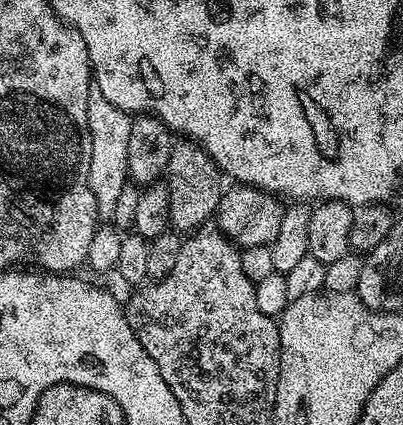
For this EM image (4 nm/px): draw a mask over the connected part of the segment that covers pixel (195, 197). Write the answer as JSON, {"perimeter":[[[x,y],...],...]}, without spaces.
{"perimeter":[[[179,139],[173,144],[171,157],[165,171],[164,181],[168,187],[172,228],[181,233],[191,233],[201,224],[206,224],[215,214],[225,190],[222,170],[201,145],[192,139]]]}

